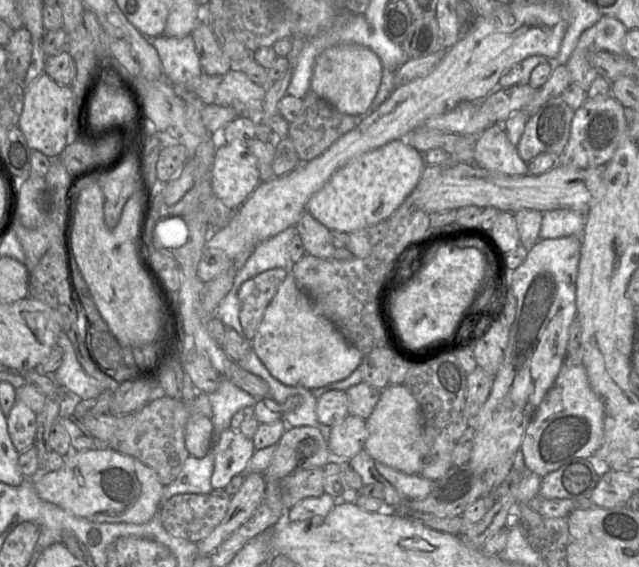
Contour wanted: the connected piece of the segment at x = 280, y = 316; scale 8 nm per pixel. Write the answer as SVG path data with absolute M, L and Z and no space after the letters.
M290 268L265 309L251 346L277 380L309 390L347 378L360 366L364 356L317 310L310 297L297 285Z

